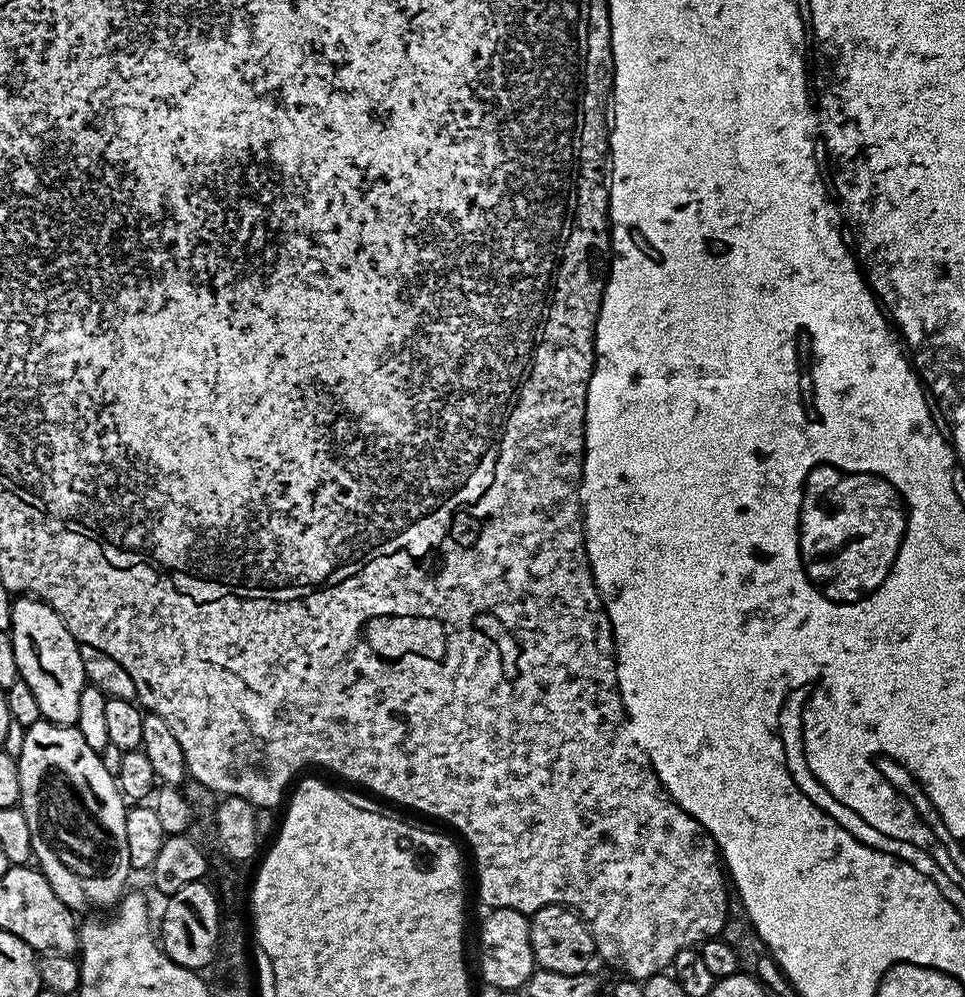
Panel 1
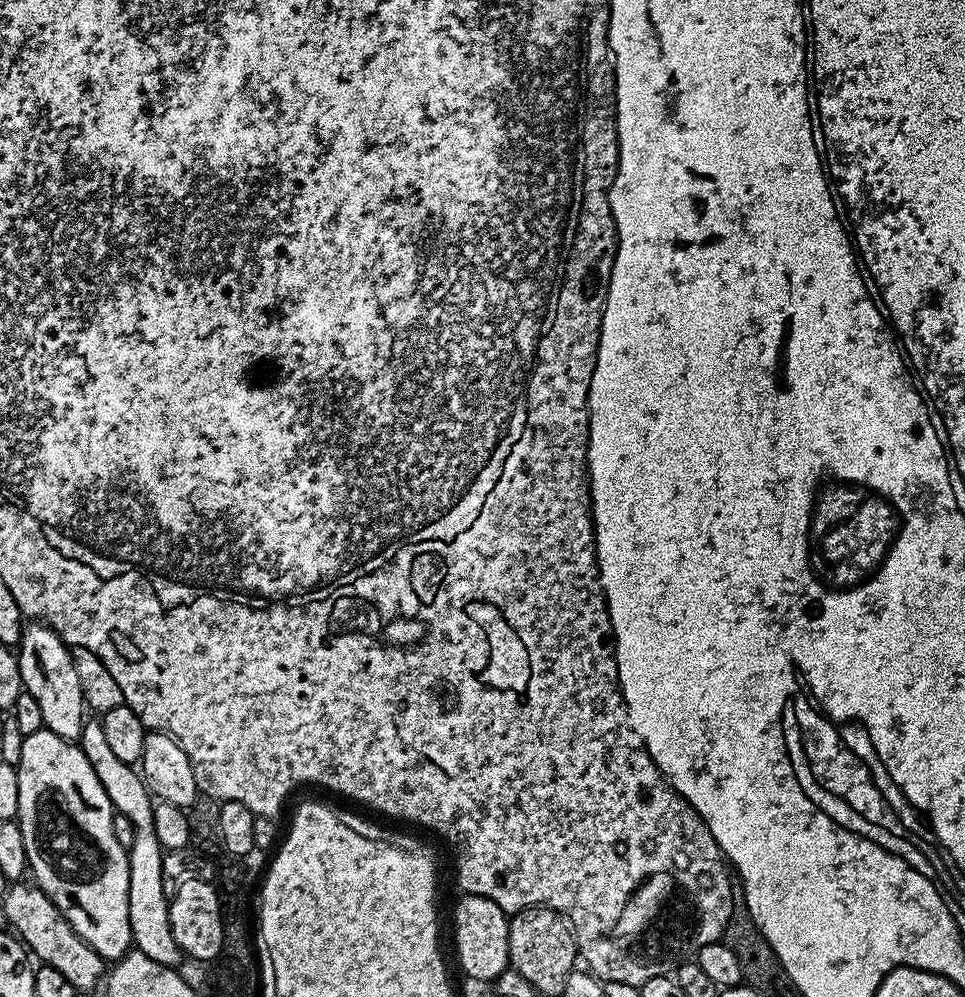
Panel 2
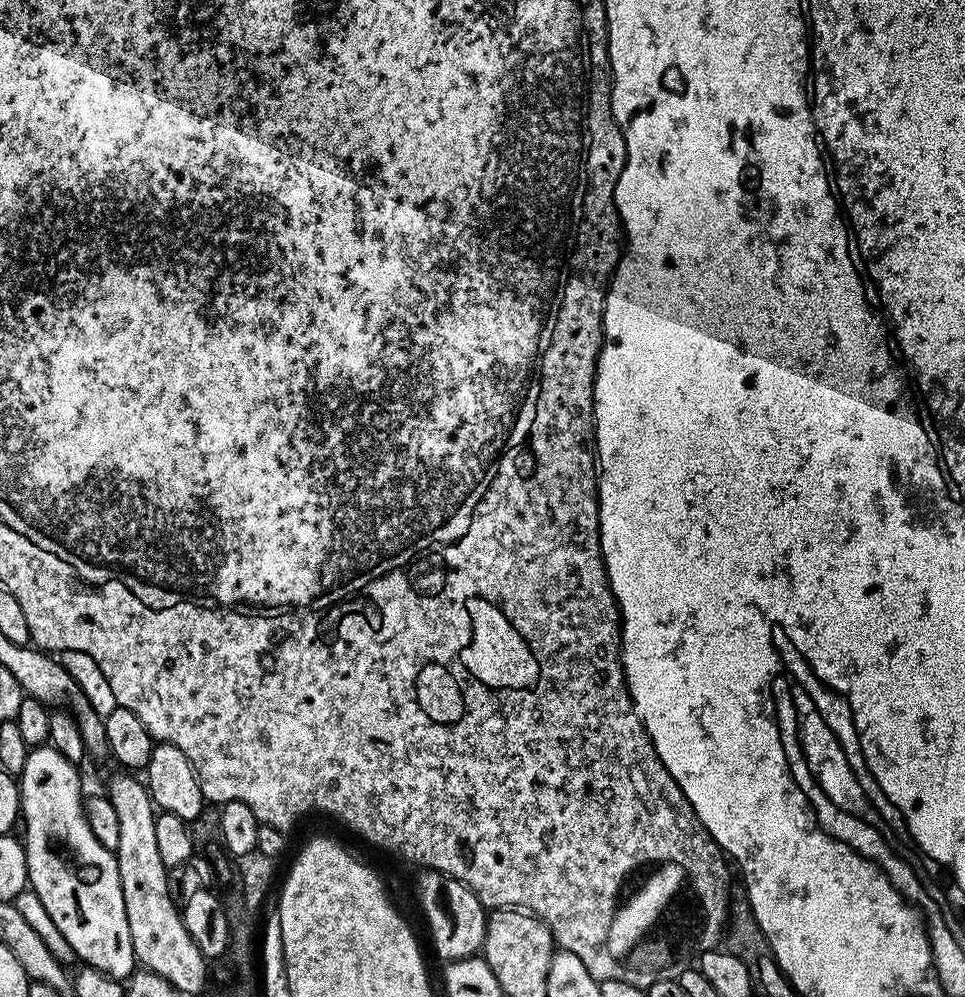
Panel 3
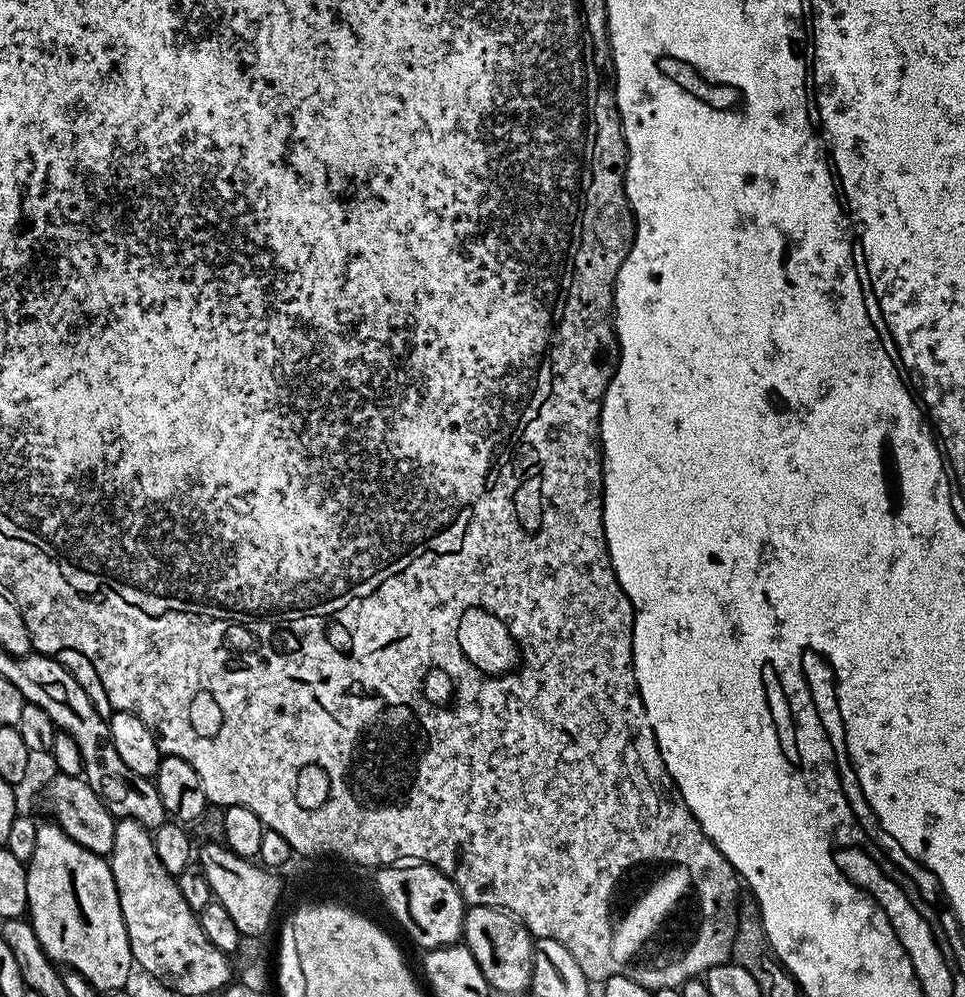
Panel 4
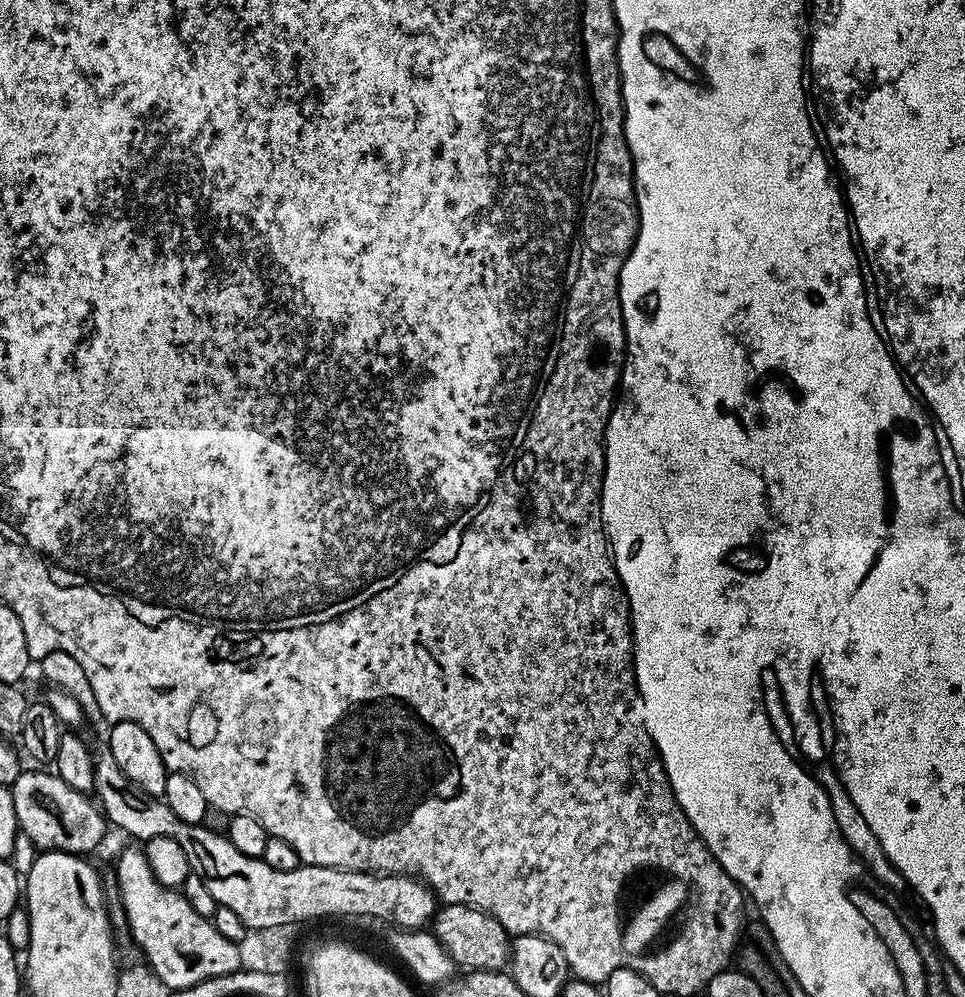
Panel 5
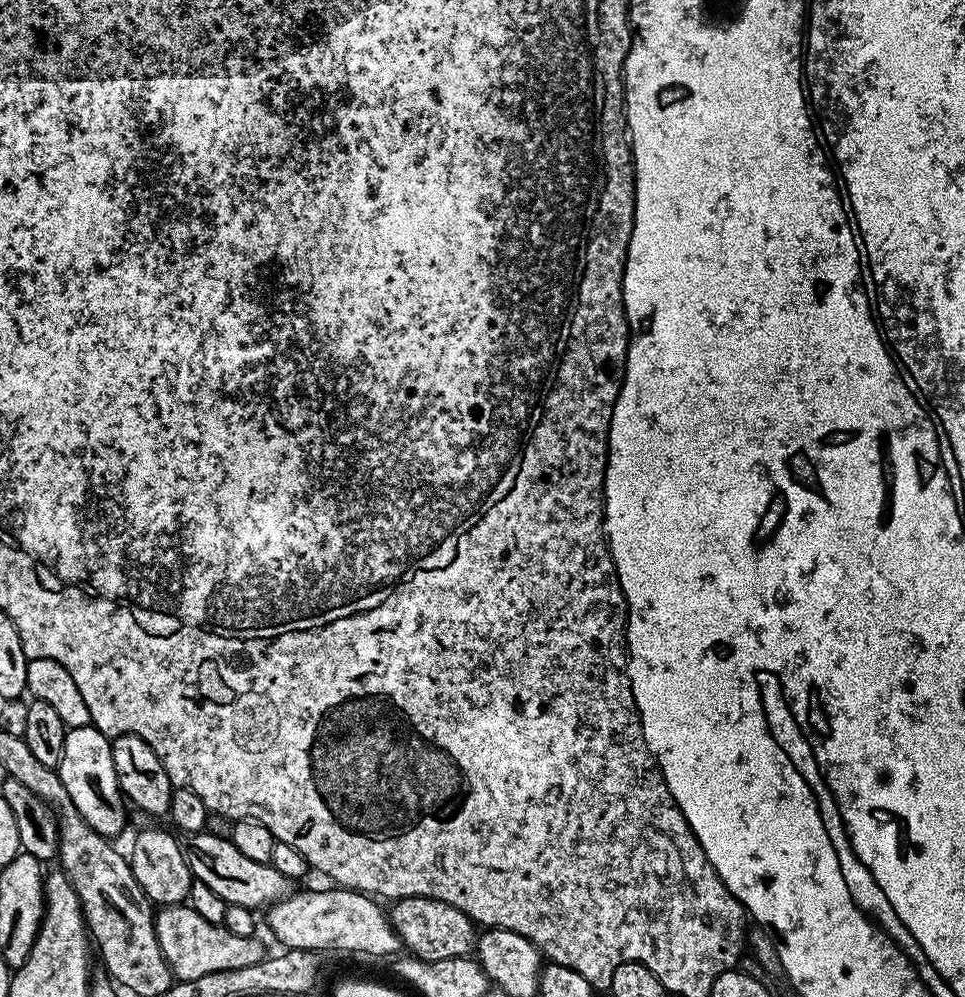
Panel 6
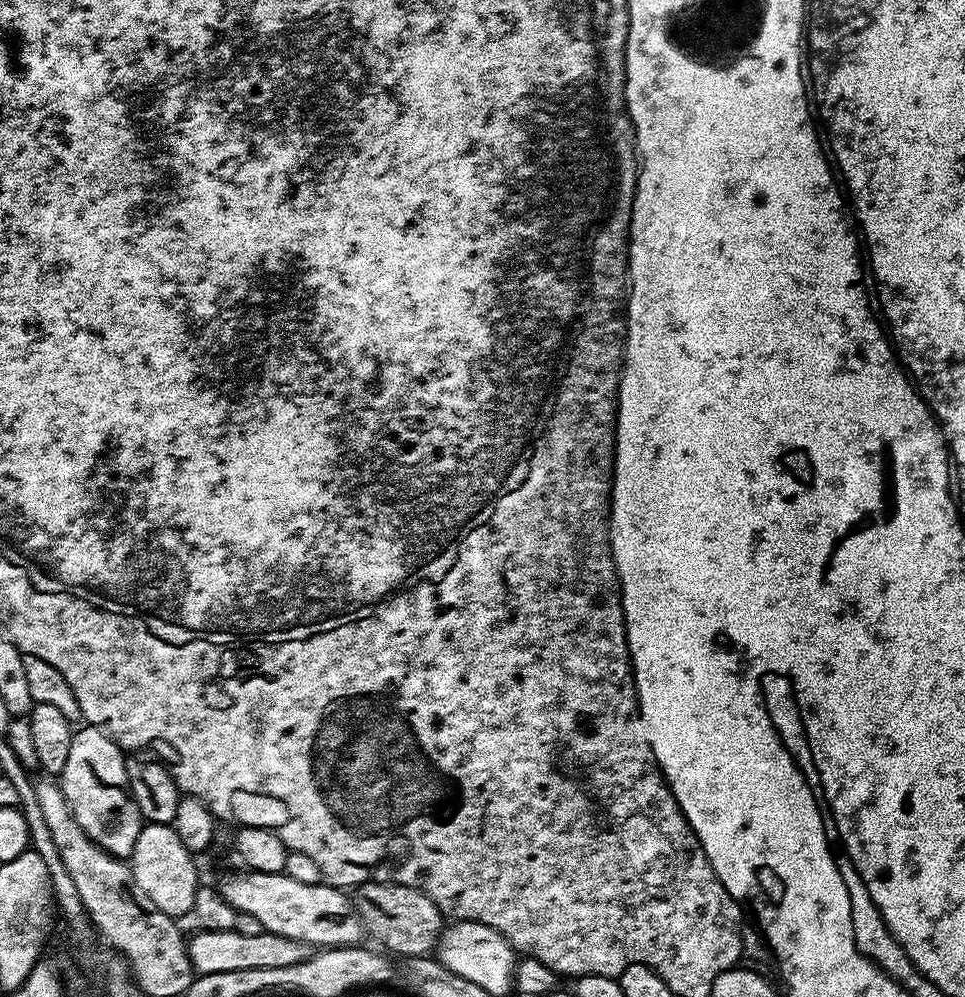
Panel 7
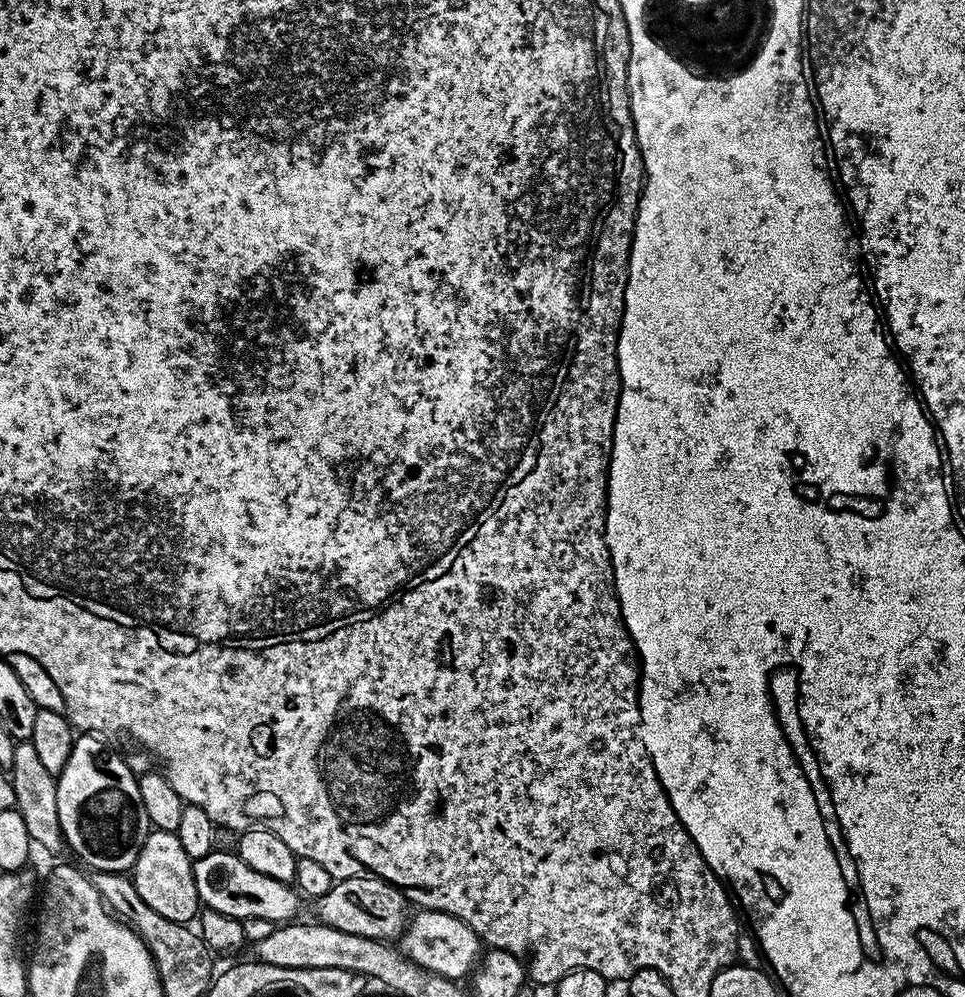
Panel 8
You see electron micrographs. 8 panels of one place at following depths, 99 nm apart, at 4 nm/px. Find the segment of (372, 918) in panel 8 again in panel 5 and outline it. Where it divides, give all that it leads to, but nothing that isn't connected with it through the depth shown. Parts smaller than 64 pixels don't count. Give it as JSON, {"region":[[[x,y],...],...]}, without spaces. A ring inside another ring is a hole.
{"region":[[[444,904],[430,924],[430,931],[450,954],[457,969],[470,972],[501,971],[510,960],[510,933],[489,912],[465,904]]]}

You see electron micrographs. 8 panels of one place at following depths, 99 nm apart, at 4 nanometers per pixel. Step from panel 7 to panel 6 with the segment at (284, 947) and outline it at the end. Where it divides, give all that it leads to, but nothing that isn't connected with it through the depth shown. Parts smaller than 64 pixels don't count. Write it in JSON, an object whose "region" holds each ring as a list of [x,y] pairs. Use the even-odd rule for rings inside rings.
{"region":[[[184,904],[164,906],[155,913],[155,918],[158,946],[162,946],[162,954],[177,981],[203,978],[205,974],[214,974],[222,970],[242,970],[242,966],[254,966],[266,959],[266,951],[264,952],[256,936],[242,938],[238,934],[230,934],[228,928],[214,922],[206,922],[206,918],[202,918],[202,914],[198,914],[191,906]]]}

